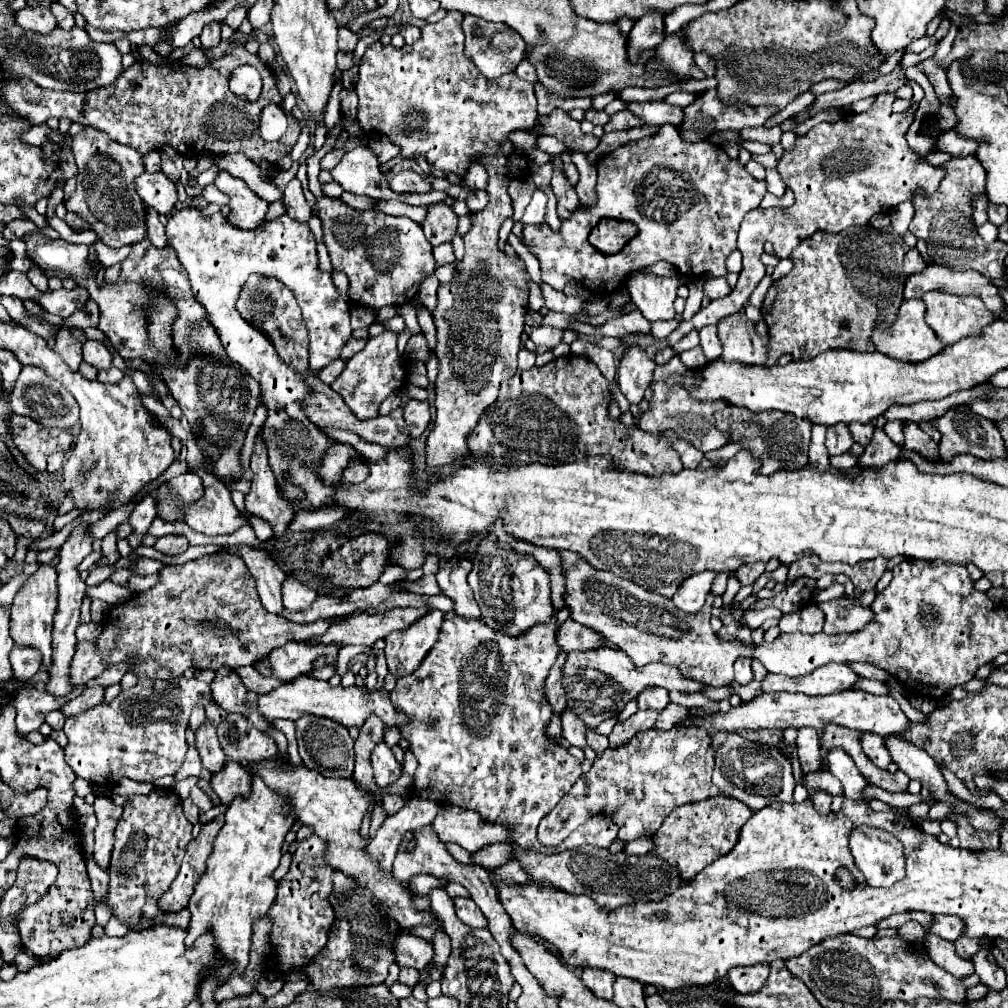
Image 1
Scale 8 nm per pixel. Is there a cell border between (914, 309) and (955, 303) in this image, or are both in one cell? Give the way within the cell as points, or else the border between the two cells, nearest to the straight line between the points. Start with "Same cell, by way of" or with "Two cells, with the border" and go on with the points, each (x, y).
Two cells, with the border (922, 299), (926, 304), (925, 320), (927, 324), (946, 346)

